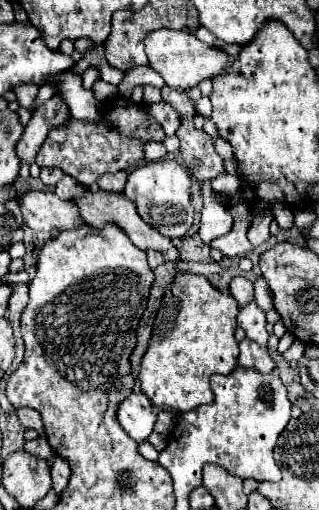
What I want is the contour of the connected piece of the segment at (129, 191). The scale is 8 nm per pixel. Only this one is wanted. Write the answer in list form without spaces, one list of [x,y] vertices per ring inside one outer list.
[[[171,158],[159,162],[147,162],[133,170],[127,178],[123,194],[135,204],[139,216],[169,238],[183,238],[193,226],[191,206],[191,174]]]

